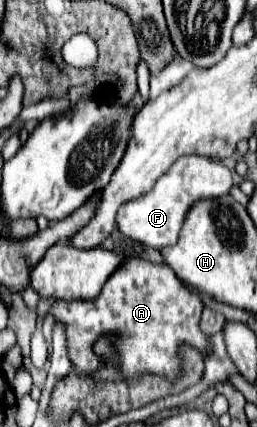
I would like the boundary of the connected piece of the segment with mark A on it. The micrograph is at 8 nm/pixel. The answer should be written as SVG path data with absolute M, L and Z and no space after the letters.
M129 257L121 263L121 267L109 277L105 283L103 291L91 299L91 301L55 301L49 309L49 313L55 317L55 321L65 325L65 335L67 335L67 351L69 351L69 361L73 369L79 373L95 373L101 367L105 367L105 359L93 355L91 341L97 341L101 335L115 335L117 339L113 341L113 351L117 353L117 365L123 375L123 379L135 379L145 373L155 373L163 376L169 381L177 381L181 375L181 359L179 351L183 345L189 345L197 349L199 353L211 351L209 337L203 335L199 321L201 321L201 311L203 311L203 301L199 293L189 291L167 265L155 265L139 257Z

